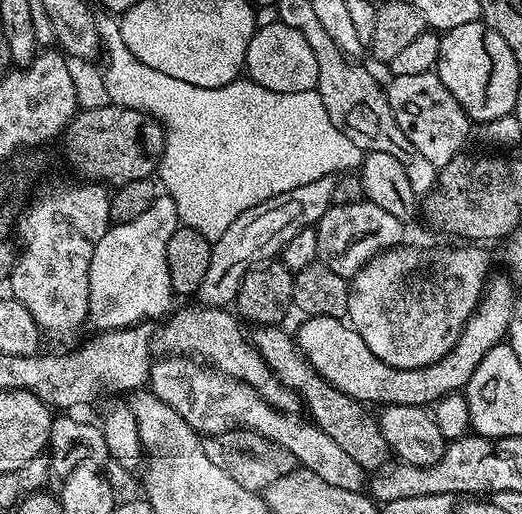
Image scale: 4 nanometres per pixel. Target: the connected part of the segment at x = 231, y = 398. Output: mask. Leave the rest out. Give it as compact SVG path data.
M161 356L152 363L149 371L148 385L151 392L163 404L175 408L179 416L187 424L205 436L222 434L224 430L238 429L250 430L291 452L291 456L297 458L298 463L304 469L315 472L327 484L335 484L335 488L347 488L348 490L364 491L367 486L366 471L361 465L331 436L327 436L320 428L310 421L299 420L296 415L289 415L282 410L276 410L271 404L267 404L247 384L243 384L234 378L228 378L212 366L206 366L204 362L192 356Z

